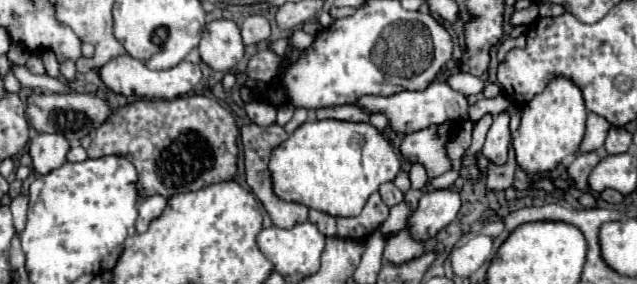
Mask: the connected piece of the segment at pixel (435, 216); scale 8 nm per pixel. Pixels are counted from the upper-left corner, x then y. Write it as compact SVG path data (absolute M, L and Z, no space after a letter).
M455 187L429 191L419 199L419 207L411 213L411 235L419 241L427 241L445 229L459 213L461 195Z

